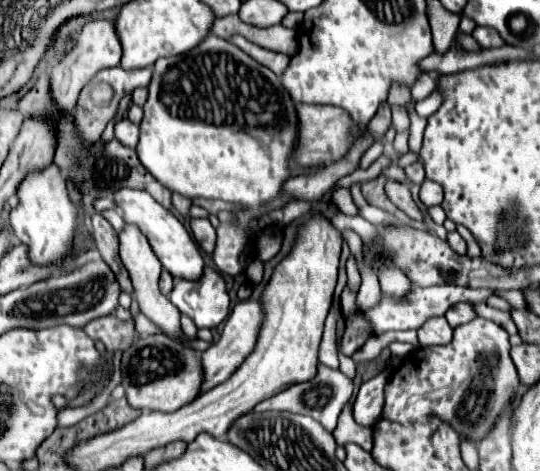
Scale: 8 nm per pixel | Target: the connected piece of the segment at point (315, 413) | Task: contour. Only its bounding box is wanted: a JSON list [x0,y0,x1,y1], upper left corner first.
[253,364,353,432]

